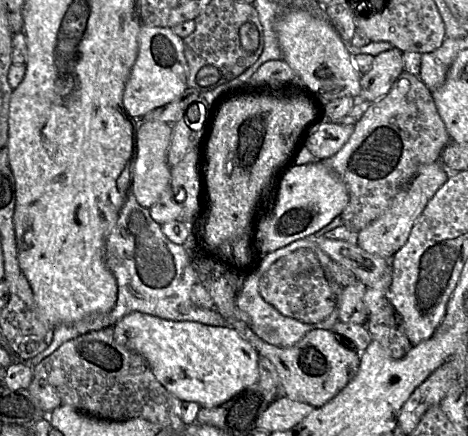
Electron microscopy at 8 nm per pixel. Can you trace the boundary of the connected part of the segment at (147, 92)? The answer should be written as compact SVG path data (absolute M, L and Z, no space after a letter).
M142 23L138 43L138 55L123 95L125 110L136 120L177 99L188 88L188 65L181 37L169 27L154 27Z

